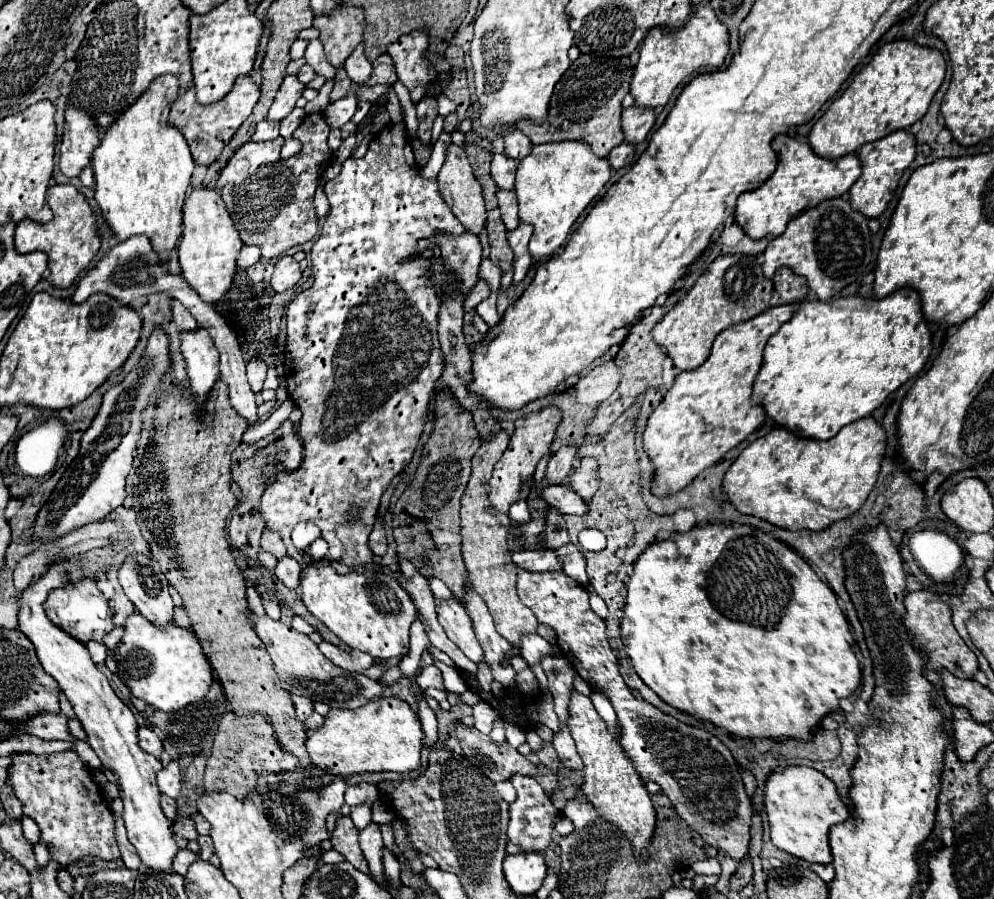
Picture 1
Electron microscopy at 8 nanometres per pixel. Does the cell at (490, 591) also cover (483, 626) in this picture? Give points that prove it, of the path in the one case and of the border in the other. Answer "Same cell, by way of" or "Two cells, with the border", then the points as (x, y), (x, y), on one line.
Two cells, with the border (470, 587), (486, 603), (498, 634), (508, 640), (518, 650)

